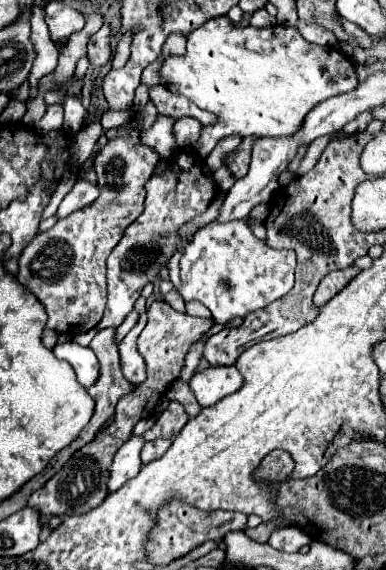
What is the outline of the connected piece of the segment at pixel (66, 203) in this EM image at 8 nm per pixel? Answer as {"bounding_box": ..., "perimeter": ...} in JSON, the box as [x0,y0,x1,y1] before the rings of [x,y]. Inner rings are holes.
{"bounding_box":[56,180,98,218],"perimeter":[[[78,180],[74,184],[74,188],[60,202],[58,212],[56,212],[56,218],[70,216],[72,212],[76,212],[76,210],[92,204],[96,198],[98,198],[98,186],[92,184],[92,182],[88,182],[88,180]]]}

